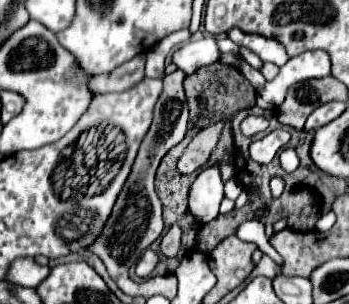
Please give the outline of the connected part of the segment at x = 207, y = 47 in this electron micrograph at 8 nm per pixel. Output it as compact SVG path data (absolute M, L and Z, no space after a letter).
M204 37L200 41L190 41L172 53L172 63L186 75L196 73L204 65L220 61L220 49L214 37Z

